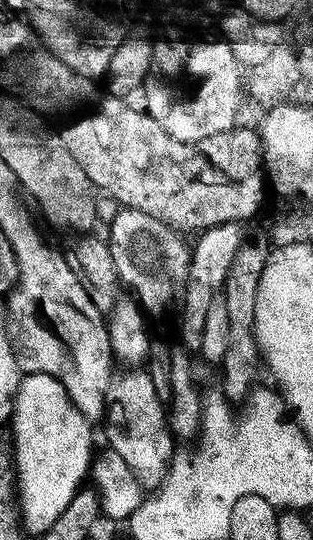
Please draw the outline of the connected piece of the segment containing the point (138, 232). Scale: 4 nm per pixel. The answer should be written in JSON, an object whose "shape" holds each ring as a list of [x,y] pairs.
{"shape":[[[123,207],[111,219],[111,256],[113,265],[117,265],[117,273],[124,284],[132,287],[134,298],[144,312],[159,315],[163,307],[176,302],[182,292],[187,274],[191,268],[192,250],[180,232],[175,231],[168,223],[157,221],[157,217],[149,217],[149,213],[141,213],[135,207]]]}

